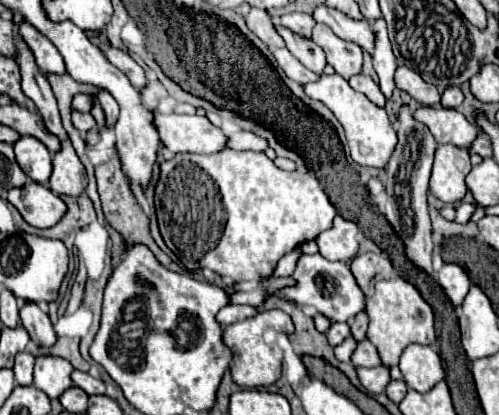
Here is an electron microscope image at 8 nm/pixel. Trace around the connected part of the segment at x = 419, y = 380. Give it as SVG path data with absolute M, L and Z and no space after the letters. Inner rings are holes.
M408 345L400 357L400 371L410 389L428 391L444 379L440 357L434 349L422 345Z

